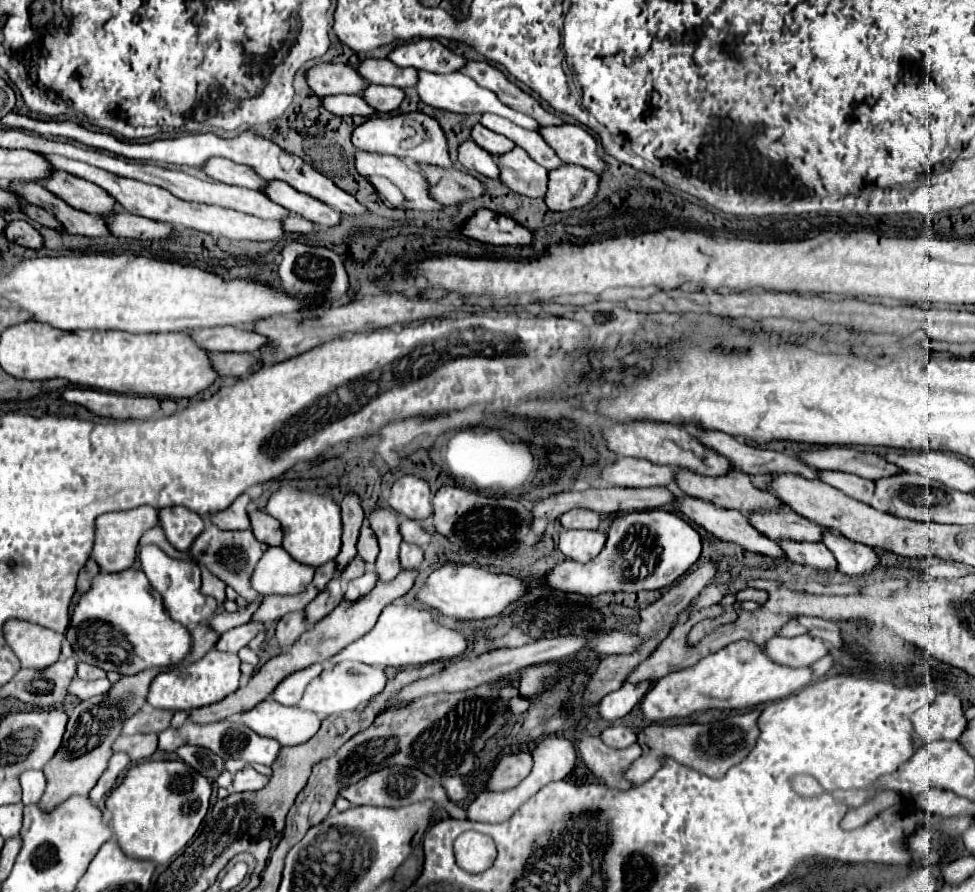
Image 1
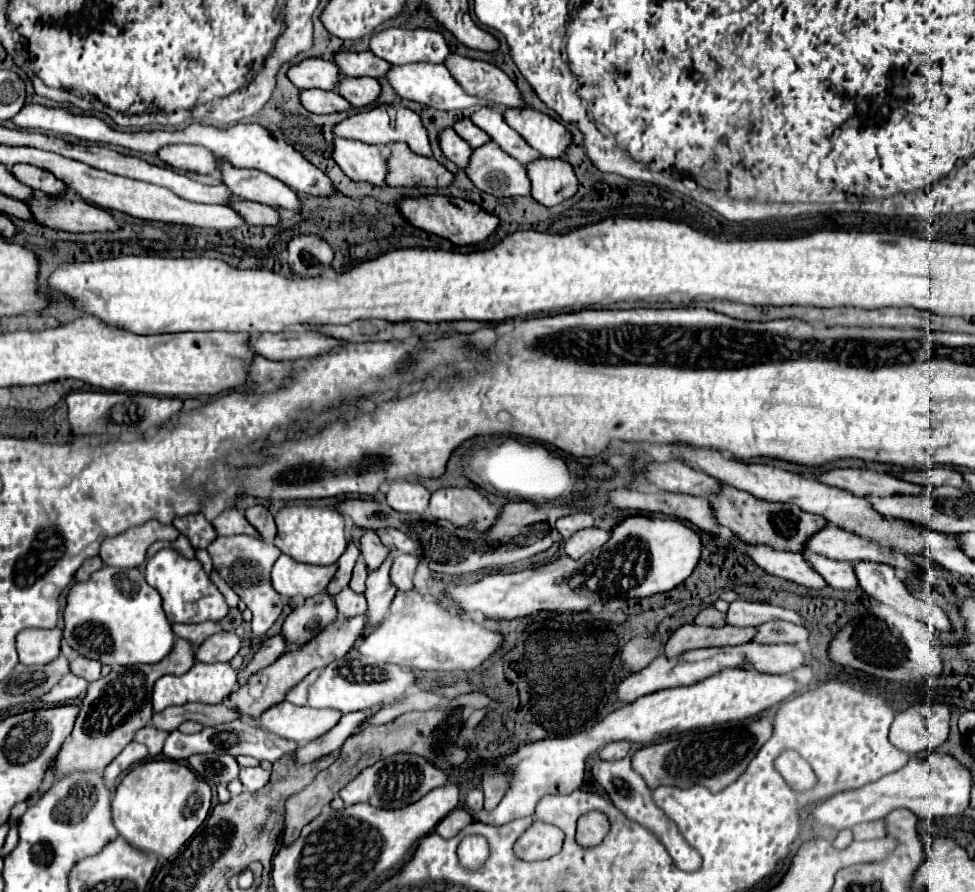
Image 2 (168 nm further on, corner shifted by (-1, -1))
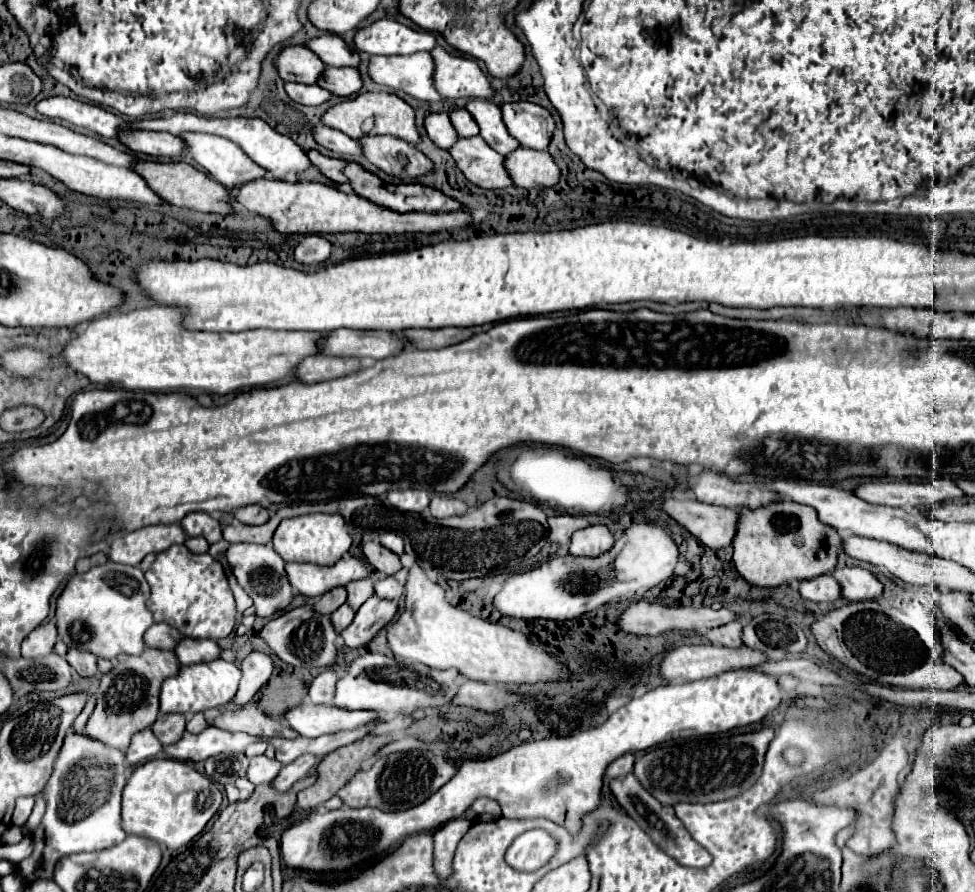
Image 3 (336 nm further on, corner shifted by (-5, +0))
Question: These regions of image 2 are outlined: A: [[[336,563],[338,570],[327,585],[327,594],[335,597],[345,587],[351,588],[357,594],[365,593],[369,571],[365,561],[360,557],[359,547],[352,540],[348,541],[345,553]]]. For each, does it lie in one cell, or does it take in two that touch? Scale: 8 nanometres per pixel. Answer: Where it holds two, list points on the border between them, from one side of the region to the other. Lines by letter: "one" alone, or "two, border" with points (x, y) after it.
A: two, border (359, 556), (352, 567), (348, 586)

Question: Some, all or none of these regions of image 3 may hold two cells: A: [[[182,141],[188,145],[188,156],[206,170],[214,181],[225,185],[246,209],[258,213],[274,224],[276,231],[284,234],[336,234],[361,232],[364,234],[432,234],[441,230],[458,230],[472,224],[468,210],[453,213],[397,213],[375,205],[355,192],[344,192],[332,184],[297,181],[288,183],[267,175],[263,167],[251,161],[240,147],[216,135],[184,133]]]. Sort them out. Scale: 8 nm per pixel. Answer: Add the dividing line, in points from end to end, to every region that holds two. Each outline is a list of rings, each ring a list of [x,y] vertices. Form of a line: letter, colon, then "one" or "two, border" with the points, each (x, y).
A: two, border (267, 176), (246, 182), (234, 191)

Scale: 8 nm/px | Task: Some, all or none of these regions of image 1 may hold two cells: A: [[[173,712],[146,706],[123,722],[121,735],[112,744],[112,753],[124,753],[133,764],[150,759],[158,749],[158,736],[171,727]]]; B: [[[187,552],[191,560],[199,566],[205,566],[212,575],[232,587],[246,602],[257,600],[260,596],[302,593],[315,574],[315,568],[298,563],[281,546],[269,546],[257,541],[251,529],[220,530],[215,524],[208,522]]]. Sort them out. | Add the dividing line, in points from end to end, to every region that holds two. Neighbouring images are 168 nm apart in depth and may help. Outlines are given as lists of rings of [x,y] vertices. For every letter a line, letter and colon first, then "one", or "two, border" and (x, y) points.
A: two, border (156, 734), (137, 733), (135, 735), (121, 735)
B: two, border (269, 546), (255, 563), (248, 580), (249, 584), (261, 595)

